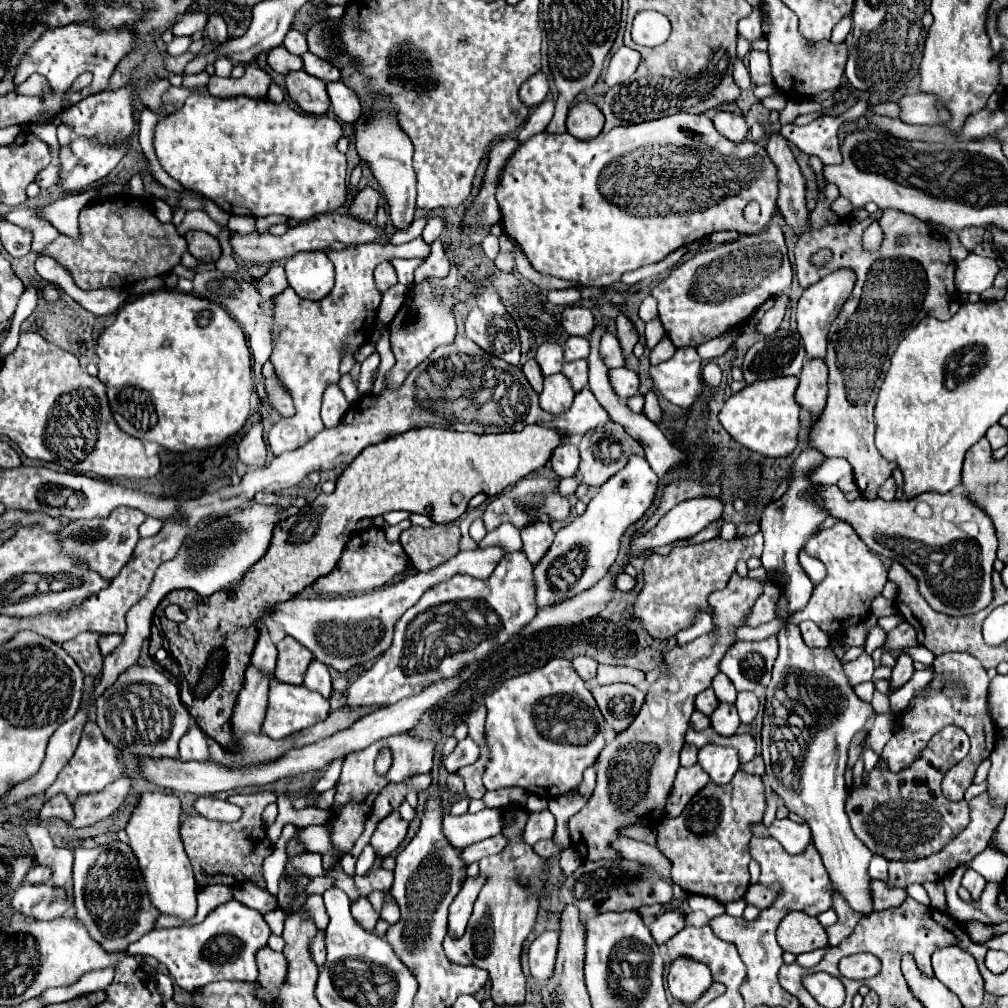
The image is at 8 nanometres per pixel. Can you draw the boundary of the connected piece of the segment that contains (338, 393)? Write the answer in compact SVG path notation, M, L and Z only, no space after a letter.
M339 382L337 384L329 384L325 388L325 394L323 394L323 408L321 408L323 424L327 428L337 426L339 420L343 420L347 408L349 408L349 402L345 400L345 394L339 388Z

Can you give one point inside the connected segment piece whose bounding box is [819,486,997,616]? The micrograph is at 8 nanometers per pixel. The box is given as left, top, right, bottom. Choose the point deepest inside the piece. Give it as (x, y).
(951, 555)

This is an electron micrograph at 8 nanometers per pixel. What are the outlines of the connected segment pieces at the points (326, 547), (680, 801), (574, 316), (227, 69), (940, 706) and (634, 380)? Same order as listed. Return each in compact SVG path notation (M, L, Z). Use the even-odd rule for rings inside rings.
M527 426L513 434L481 436L471 432L419 428L395 436L393 440L367 446L343 470L333 494L319 494L313 502L303 506L299 514L289 516L275 528L269 550L237 582L235 590L219 590L213 596L199 596L191 590L167 594L163 604L155 610L151 632L157 632L157 648L167 650L167 658L161 666L173 674L179 684L195 688L209 652L217 646L231 648L231 672L229 668L223 672L221 684L207 698L193 698L187 702L187 710L197 720L199 728L221 746L231 744L231 708L243 686L243 674L259 638L257 622L263 620L263 616L269 616L277 604L293 600L319 576L331 572L339 562L343 544L349 540L361 518L373 518L391 510L407 510L427 514L435 524L451 524L467 510L467 504L475 494L485 492L487 496L495 496L519 478L539 470L559 442L561 436L543 426ZM169 604L177 604L187 614L187 620L181 624L167 620L165 608Z
M691 766L691 768L679 768L671 796L667 800L667 816L679 816L683 812L683 808L687 806L687 802L705 786L709 784L709 774L699 766Z
M569 306L561 314L561 326L571 336L589 336L595 328L593 314L583 306Z
M219 56L215 60L215 74L217 76L231 76L231 68L233 68L233 62L227 56Z
M947 652L943 656L937 656L933 662L935 672L945 674L947 686L937 692L927 696L925 700L919 700L913 704L911 712L901 714L899 726L895 730L895 736L887 742L887 748L883 750L881 758L889 762L891 772L901 772L903 768L909 768L913 764L913 758L921 756L921 748L937 734L941 732L947 724L955 724L967 732L971 738L971 750L969 754L955 764L941 782L943 796L951 802L963 800L965 790L971 786L973 776L977 766L993 752L995 748L995 724L991 720L991 714L987 710L987 688L989 688L989 676L985 668L979 664L979 660L973 660L973 656L967 656L965 652Z
M615 368L615 370L609 370L609 382L615 390L615 394L621 398L621 400L627 400L629 396L637 394L639 390L639 378L633 370L629 368Z

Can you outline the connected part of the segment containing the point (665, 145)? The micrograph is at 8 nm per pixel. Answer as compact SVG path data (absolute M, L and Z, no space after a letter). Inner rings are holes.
M687 112L635 126L619 126L591 140L541 132L519 144L507 160L497 186L503 228L527 254L533 268L541 274L597 288L611 286L625 272L655 264L673 250L713 232L735 230L739 234L757 234L765 230L779 210L777 194L779 176L763 146L749 140L731 142L715 130L707 114ZM751 200L761 204L757 224L743 220L743 208Z

